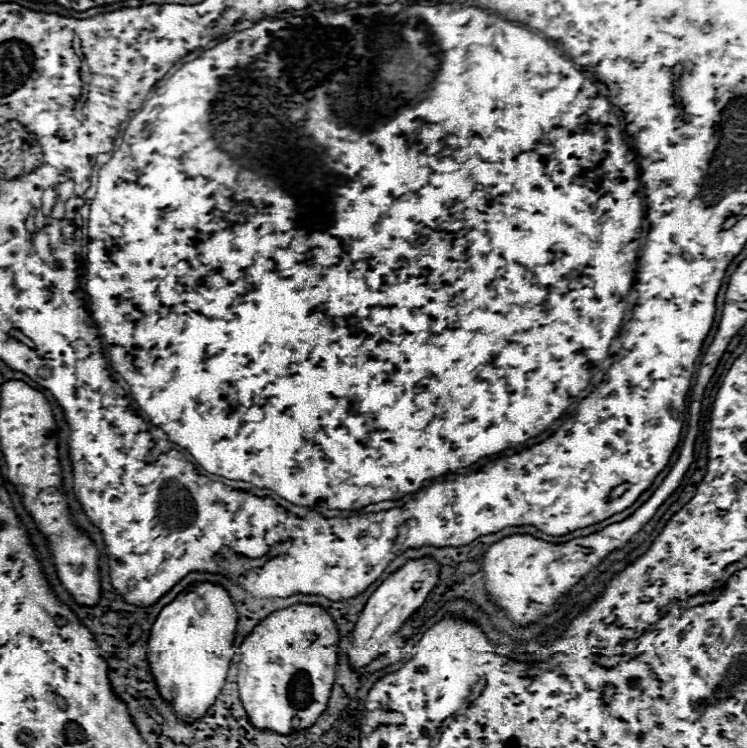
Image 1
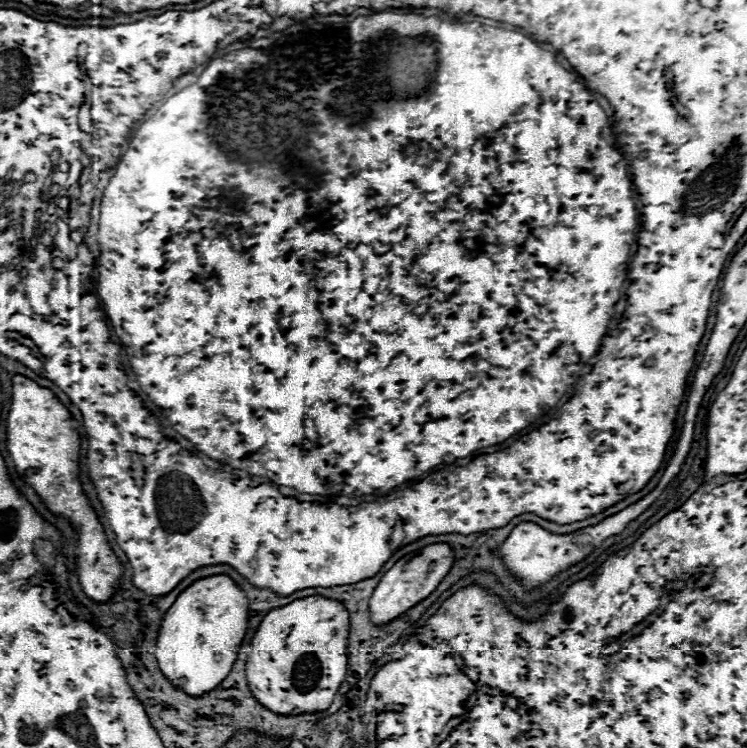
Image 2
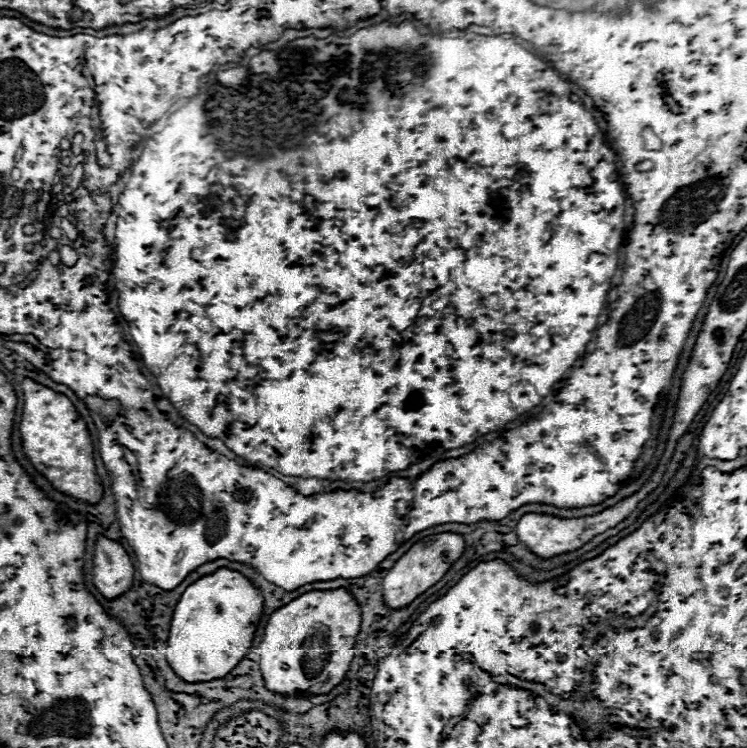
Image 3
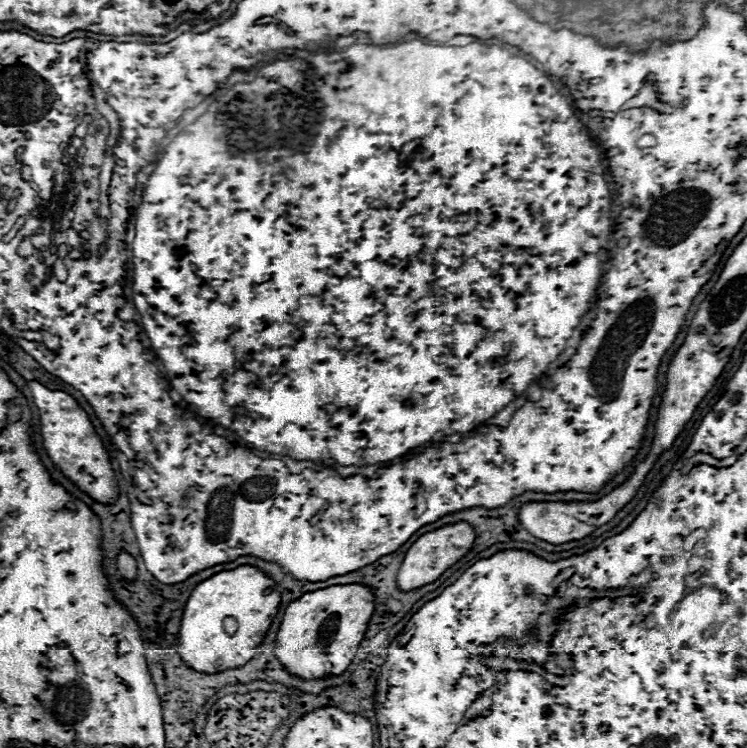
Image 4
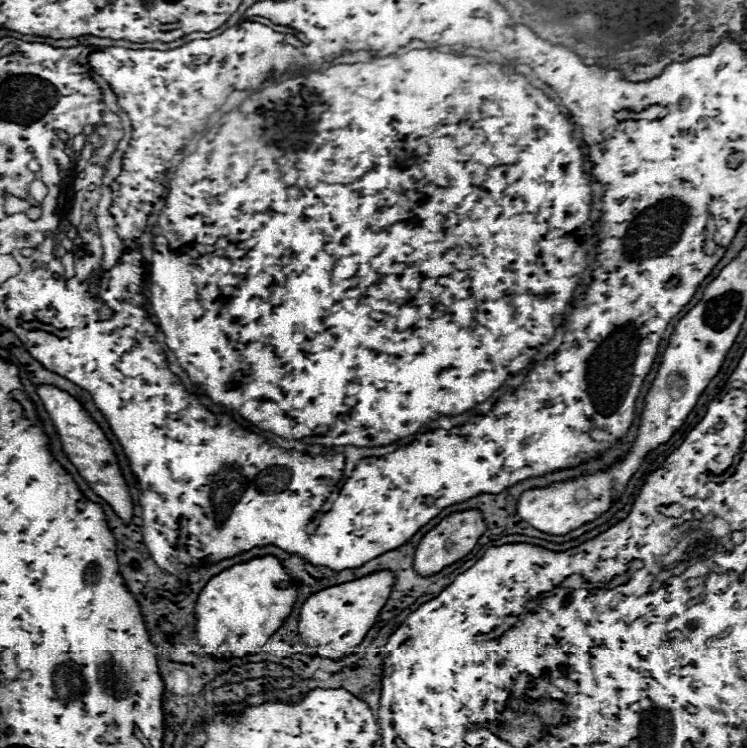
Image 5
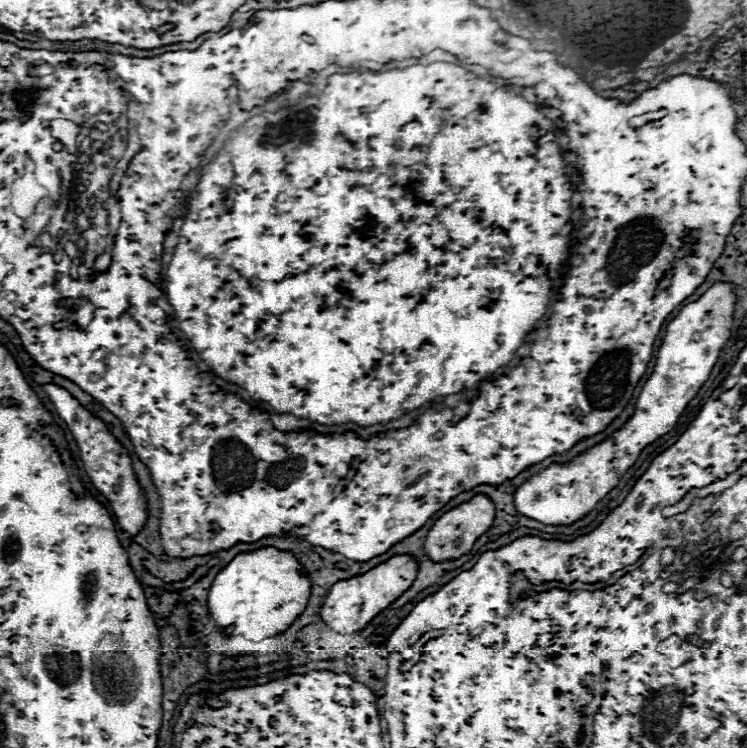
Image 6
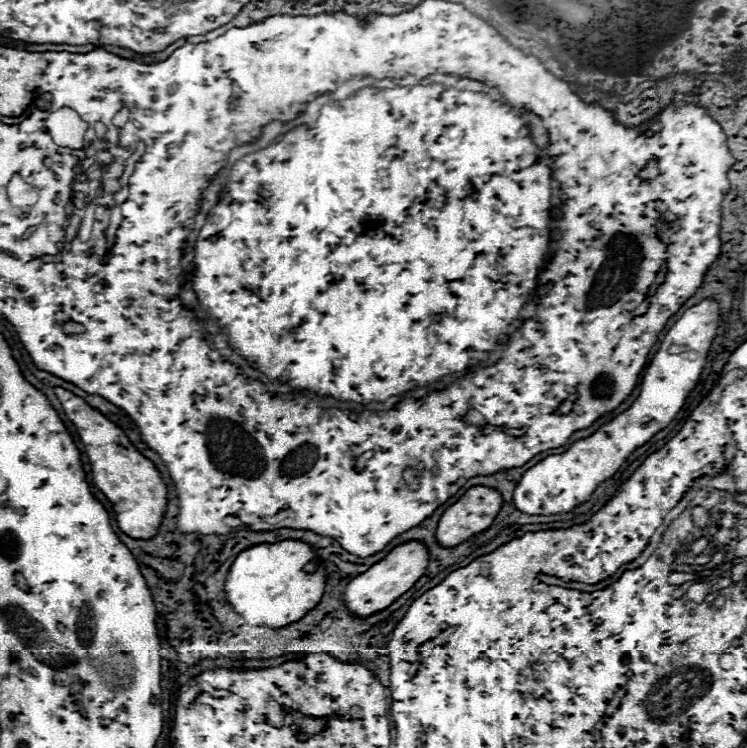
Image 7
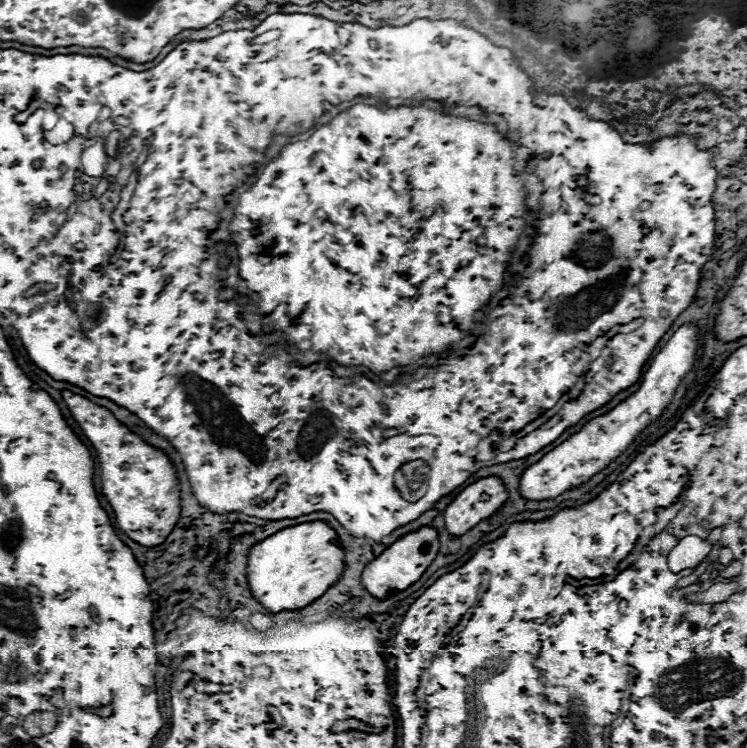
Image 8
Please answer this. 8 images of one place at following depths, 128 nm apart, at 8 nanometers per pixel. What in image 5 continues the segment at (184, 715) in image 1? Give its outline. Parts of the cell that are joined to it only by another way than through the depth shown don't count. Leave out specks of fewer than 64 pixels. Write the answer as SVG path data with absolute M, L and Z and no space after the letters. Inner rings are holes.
M254 558L216 574L196 598L196 646L202 656L208 652L216 660L244 658L258 652L260 646L282 626L296 602L296 588L284 566L274 558Z

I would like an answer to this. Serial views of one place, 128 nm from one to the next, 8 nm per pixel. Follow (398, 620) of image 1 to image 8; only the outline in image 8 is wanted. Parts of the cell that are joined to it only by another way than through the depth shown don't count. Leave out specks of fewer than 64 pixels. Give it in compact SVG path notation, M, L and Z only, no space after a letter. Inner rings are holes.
M496 476L480 478L466 486L452 504L444 510L444 524L450 536L462 536L468 528L474 528L480 520L492 516L508 500L504 482Z

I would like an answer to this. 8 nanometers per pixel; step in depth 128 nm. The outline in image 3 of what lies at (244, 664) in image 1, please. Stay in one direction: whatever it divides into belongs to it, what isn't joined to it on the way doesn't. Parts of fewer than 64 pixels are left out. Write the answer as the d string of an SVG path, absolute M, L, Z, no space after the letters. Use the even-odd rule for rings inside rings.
M344 588L332 592L308 592L288 602L284 608L278 608L268 618L264 626L264 638L258 644L258 656L260 656L258 670L264 678L266 690L274 694L286 694L286 696L330 694L332 688L344 680L348 666L354 658L354 642L360 632L360 620L362 620L360 608L354 602L352 594L346 592Z

